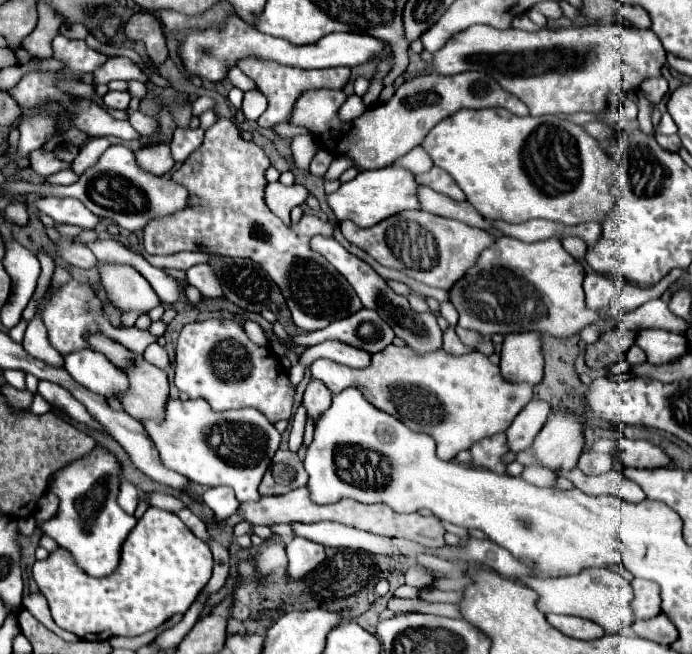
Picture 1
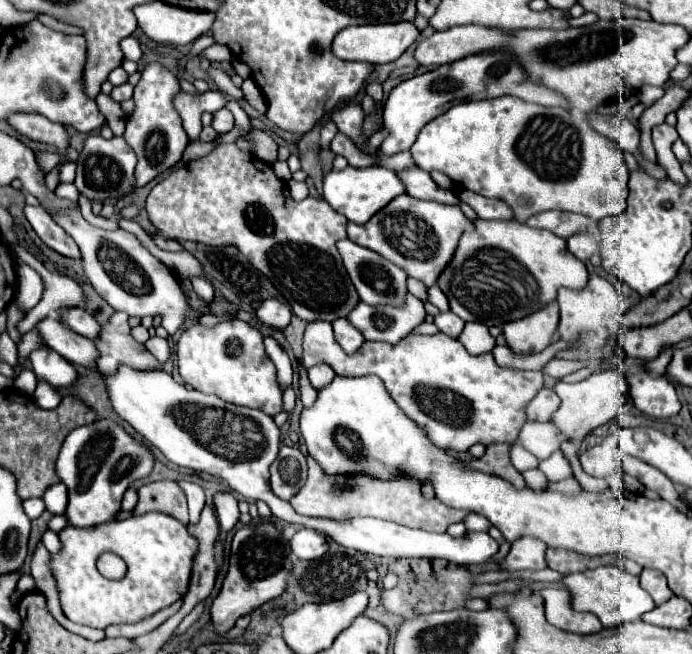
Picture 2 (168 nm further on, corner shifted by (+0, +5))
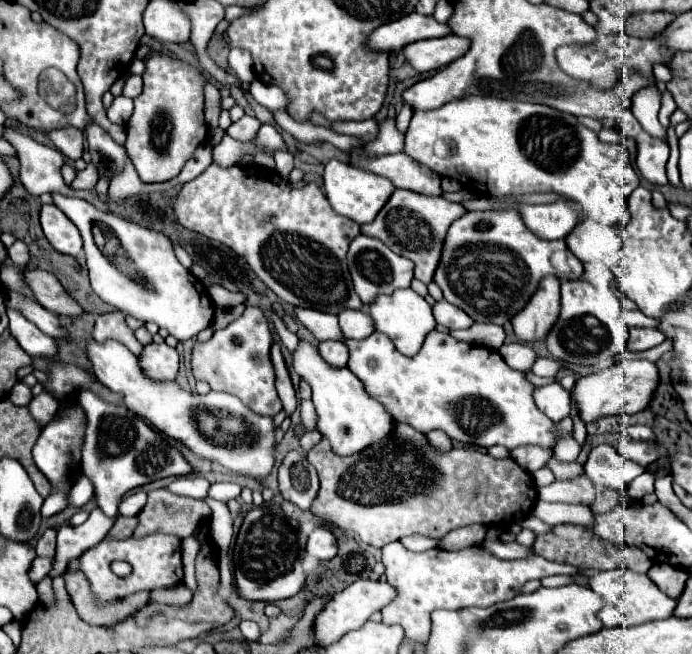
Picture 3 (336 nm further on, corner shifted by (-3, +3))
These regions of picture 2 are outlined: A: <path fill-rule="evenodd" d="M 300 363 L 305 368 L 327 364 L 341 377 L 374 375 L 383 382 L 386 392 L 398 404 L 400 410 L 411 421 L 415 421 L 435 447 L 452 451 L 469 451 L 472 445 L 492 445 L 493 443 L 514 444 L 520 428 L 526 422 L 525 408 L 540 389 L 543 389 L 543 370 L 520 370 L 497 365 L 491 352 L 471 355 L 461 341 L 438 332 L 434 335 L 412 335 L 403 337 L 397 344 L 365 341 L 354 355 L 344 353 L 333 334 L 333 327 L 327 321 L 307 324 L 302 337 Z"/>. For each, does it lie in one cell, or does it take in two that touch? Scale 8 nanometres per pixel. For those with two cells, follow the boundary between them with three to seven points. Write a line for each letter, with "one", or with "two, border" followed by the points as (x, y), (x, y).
A: one

